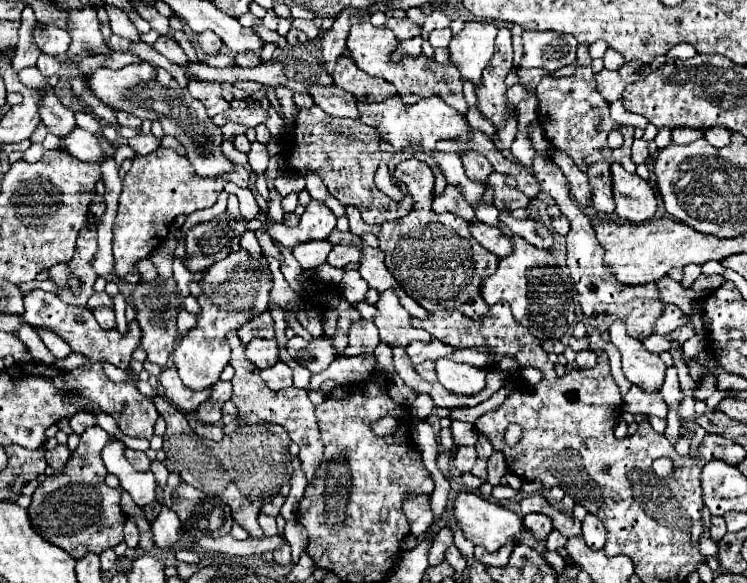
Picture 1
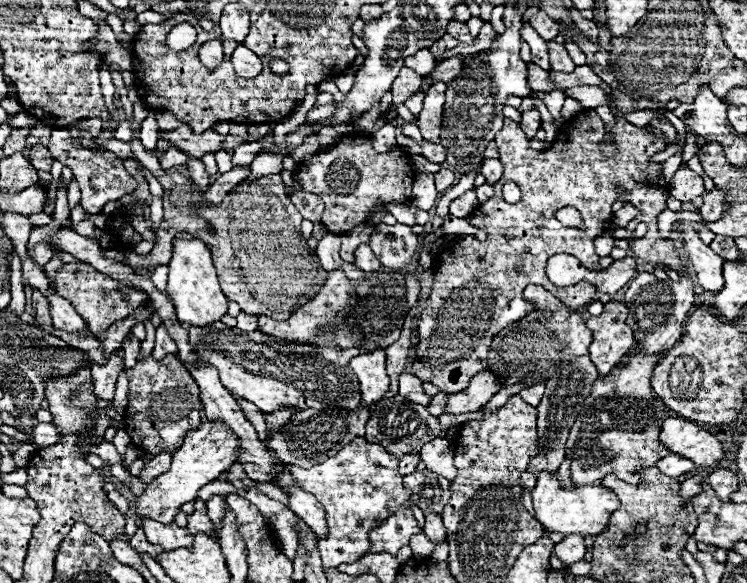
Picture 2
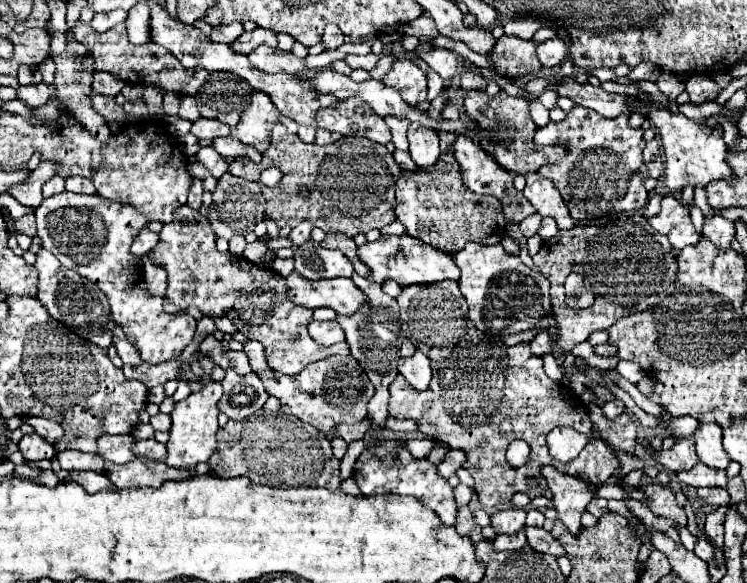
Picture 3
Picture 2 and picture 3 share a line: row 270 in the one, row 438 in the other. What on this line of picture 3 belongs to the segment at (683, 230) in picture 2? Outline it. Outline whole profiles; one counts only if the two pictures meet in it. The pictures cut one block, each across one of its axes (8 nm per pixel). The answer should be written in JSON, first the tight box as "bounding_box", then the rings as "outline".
{"bounding_box":[694,422,730,470],"outline":[[[716,422],[700,424],[694,432],[696,440],[696,452],[702,464],[718,470],[726,470],[730,464],[730,458],[726,450],[722,448],[722,426]]]}

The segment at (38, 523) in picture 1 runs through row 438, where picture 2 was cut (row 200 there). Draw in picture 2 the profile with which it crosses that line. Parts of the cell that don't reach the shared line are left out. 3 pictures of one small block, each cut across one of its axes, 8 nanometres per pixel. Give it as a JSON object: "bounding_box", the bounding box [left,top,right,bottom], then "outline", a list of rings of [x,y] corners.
{"bounding_box":[48,128,138,214],"outline":[[[58,128],[52,130],[52,136],[48,140],[48,150],[54,160],[72,168],[72,172],[78,180],[78,186],[82,190],[82,204],[80,206],[84,208],[84,214],[100,214],[106,202],[118,200],[126,194],[132,194],[138,186],[136,180],[126,172],[122,160],[116,154],[94,152],[94,150],[84,148],[76,138],[70,136],[70,130],[58,130]]]}

